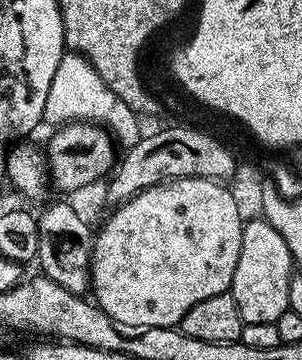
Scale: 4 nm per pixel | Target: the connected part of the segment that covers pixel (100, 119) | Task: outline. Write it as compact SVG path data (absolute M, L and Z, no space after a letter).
M66 52L59 60L59 68L55 68L55 80L51 80L51 92L47 92L44 121L50 122L50 127L53 128L64 126L66 122L96 122L113 135L116 145L121 148L134 146L143 136L143 129L141 130L140 124L137 123L140 122L137 113L127 108L127 104L123 104L123 100L119 100L119 96L115 96L115 92L111 92L107 84L103 84L99 72L95 72L93 65L82 54L76 52Z

